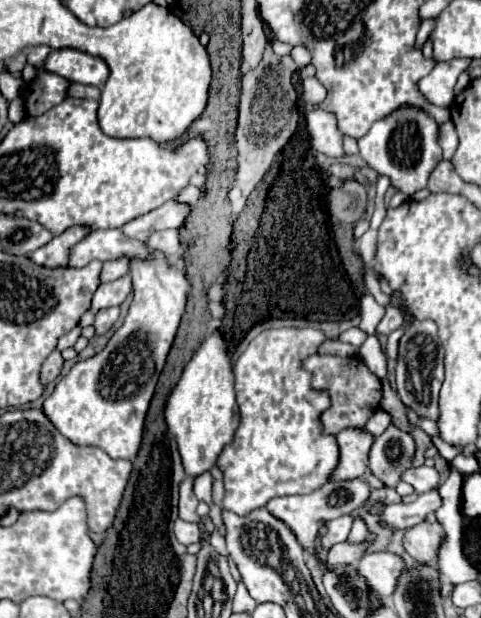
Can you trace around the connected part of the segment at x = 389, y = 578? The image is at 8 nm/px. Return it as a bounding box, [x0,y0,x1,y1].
[357,552,403,598]

